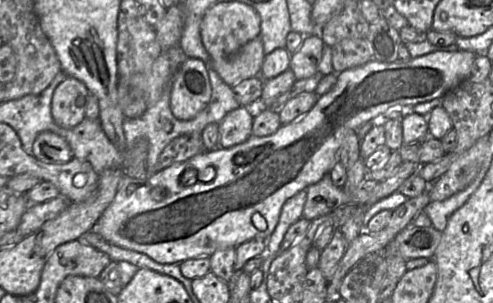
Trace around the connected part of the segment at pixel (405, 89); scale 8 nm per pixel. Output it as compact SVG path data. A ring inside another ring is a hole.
M458 50L455 52L432 52L412 58L409 61L398 59L395 62L383 62L372 59L361 66L344 70L338 74L336 84L332 87L332 89L320 96L310 111L289 124L281 125L280 128L272 135L264 137L251 135L246 141L233 147L227 149L218 147L215 150L203 152L182 163L173 164L155 174L150 174L146 179L133 179L124 176L119 183L114 200L104 210L92 231L98 233L103 239L111 244L145 254L161 264L180 264L189 259L209 258L218 250L228 247L238 247L240 244L253 239L267 241L278 224L284 203L301 190L306 190L310 185L316 184L326 174L330 173L334 164L339 160L339 149L343 138L348 131L356 130L366 122L383 114L393 106L416 106L417 104L442 97L449 90L455 88L462 81L470 77L471 68L476 56L477 54L467 50ZM208 167L213 167L215 169L215 177L210 182L202 182Z

